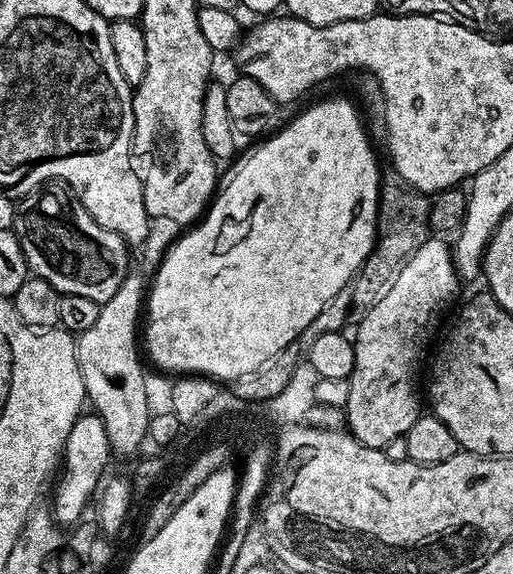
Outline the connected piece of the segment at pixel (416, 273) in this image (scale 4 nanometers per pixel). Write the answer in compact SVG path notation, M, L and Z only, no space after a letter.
M430 238L411 254L411 258L399 270L399 278L391 286L384 298L376 306L371 306L367 314L360 317L355 335L355 366L349 375L349 393L343 409L343 415L349 419L348 431L359 442L372 448L384 450L391 438L404 436L407 430L422 415L423 400L417 397L417 371L421 368L421 355L429 344L429 335L437 328L441 315L453 304L457 291L463 287L455 270L453 250L448 243Z

